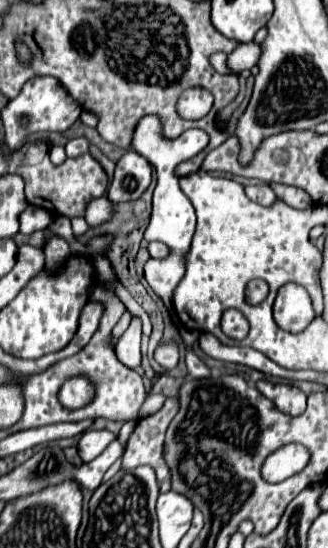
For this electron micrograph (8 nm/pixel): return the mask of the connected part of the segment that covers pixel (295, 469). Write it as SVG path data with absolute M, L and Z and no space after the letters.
M289 443L285 447L279 447L265 459L261 475L269 483L279 483L302 471L309 457L311 455L303 445Z

